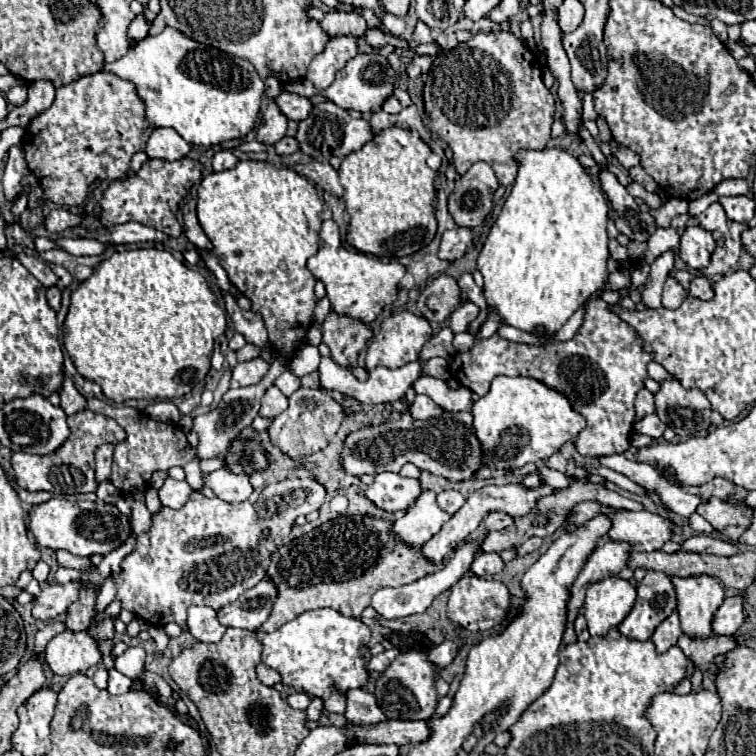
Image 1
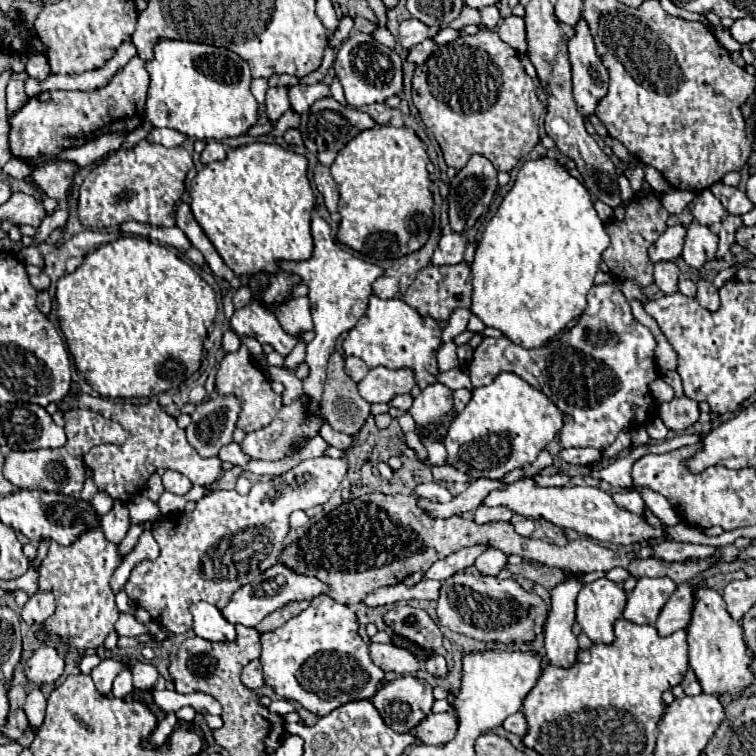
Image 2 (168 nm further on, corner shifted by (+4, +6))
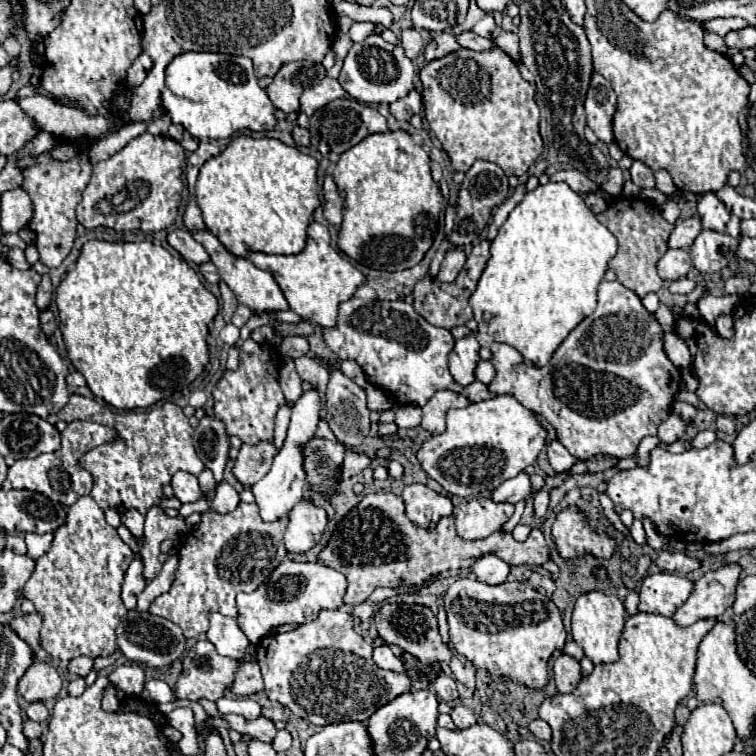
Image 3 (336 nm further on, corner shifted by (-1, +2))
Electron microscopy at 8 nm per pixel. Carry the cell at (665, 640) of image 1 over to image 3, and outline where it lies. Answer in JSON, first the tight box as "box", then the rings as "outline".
{"box":[675,564,739,626],"outline":[[[727,564],[707,572],[695,582],[695,590],[689,600],[675,612],[675,622],[679,626],[689,626],[701,618],[721,618],[735,602],[739,574],[739,564]]]}

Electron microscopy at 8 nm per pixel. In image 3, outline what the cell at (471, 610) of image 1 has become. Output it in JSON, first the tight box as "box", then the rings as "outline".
{"box":[443,578,567,692],"outline":[[[459,578],[449,586],[443,600],[445,600],[443,606],[447,612],[447,620],[449,620],[451,644],[455,646],[457,654],[465,656],[477,668],[487,670],[491,676],[507,678],[513,684],[525,686],[529,690],[539,692],[547,686],[549,682],[547,662],[555,650],[561,650],[565,646],[565,638],[567,638],[559,608],[553,604],[551,598],[539,594],[527,582],[515,580],[515,582],[503,582],[499,586],[489,586],[471,578]]]}

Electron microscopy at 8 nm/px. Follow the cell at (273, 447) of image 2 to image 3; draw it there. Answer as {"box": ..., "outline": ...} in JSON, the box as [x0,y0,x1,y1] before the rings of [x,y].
{"box":[233,442,275,488],"outline":[[[259,442],[255,446],[243,444],[233,464],[233,476],[243,486],[251,488],[257,480],[261,480],[269,472],[273,458],[275,446],[271,442]]]}

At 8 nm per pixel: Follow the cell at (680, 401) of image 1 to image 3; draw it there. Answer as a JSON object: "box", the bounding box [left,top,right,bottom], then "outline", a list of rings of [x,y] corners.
{"box":[657,414,685,444],"outline":[[[671,414],[669,420],[665,420],[659,426],[659,432],[657,432],[661,444],[671,444],[671,442],[679,440],[683,434],[685,434],[685,422],[677,414]]]}

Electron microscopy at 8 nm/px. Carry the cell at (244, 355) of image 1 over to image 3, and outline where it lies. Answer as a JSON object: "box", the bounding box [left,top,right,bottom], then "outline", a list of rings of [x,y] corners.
{"box":[215,338,285,444],"outline":[[[247,338],[239,348],[239,368],[235,372],[225,372],[215,386],[215,418],[221,420],[229,436],[239,436],[243,444],[271,442],[273,424],[277,410],[285,404],[285,396],[279,388],[279,354],[271,344],[257,344]]]}

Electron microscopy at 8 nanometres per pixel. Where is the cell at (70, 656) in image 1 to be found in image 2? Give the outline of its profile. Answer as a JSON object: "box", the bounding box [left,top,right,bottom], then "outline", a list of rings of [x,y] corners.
{"box":[26,644,66,684],"outline":[[[42,644],[34,656],[28,660],[26,664],[26,676],[28,680],[36,682],[36,684],[44,684],[44,682],[56,682],[66,666],[66,652],[62,652],[60,648],[56,648],[54,644]]]}

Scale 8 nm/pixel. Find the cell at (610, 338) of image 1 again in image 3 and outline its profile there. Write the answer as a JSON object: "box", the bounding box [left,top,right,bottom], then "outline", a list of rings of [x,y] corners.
{"box":[489,282,681,460],"outline":[[[619,282],[599,284],[597,310],[587,316],[557,348],[551,362],[543,368],[525,366],[523,356],[507,344],[491,344],[493,366],[497,370],[489,390],[495,394],[515,396],[527,410],[543,416],[557,432],[559,442],[579,460],[593,456],[631,458],[637,452],[639,442],[645,436],[655,436],[657,426],[671,414],[671,404],[679,392],[681,374],[669,362],[663,350],[663,328],[647,308],[643,308],[639,296]]]}

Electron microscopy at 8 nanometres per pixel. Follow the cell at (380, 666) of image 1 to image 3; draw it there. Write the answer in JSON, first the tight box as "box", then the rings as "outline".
{"box":[373,644,403,670],"outline":[[[377,644],[373,650],[373,662],[383,670],[403,670],[403,662],[391,652],[387,644]]]}

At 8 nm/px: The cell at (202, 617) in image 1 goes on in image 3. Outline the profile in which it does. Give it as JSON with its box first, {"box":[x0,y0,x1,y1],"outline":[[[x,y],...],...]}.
{"box":[207,612,249,660],"outline":[[[215,612],[215,614],[209,614],[209,622],[211,626],[207,630],[207,640],[213,642],[217,652],[221,656],[241,660],[245,656],[249,640],[243,634],[243,630],[239,628],[237,620]]]}

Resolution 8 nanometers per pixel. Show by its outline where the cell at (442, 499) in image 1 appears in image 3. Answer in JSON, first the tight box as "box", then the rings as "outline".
{"box":[401,484,453,528],"outline":[[[409,484],[403,488],[401,498],[405,502],[405,514],[421,528],[433,528],[443,516],[449,516],[453,504],[447,496],[441,496],[425,484]]]}

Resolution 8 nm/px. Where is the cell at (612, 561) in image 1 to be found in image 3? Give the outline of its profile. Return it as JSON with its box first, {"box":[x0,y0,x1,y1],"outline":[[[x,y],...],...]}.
{"box":[553,654,581,692],"outline":[[[557,654],[555,662],[553,662],[553,672],[555,672],[555,684],[559,692],[573,692],[575,686],[581,680],[581,672],[579,672],[579,662],[565,656],[565,654]]]}

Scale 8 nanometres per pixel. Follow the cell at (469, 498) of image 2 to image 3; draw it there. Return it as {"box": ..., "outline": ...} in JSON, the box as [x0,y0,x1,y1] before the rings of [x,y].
{"box":[493,472,533,504],"outline":[[[519,472],[519,476],[505,480],[499,488],[493,490],[493,500],[495,502],[509,502],[509,504],[517,504],[525,498],[529,498],[533,494],[531,482],[529,482],[529,474],[527,472]]]}

